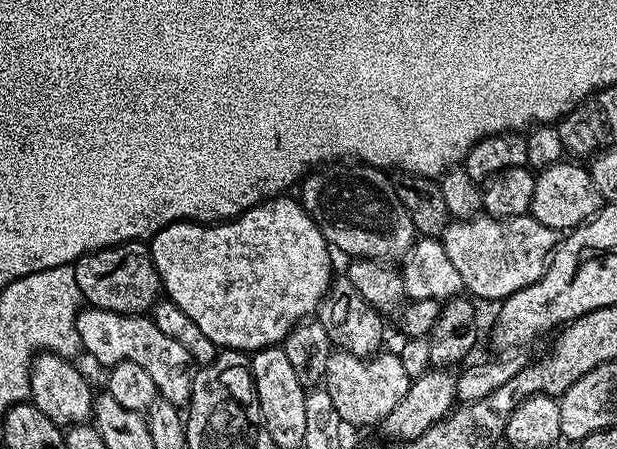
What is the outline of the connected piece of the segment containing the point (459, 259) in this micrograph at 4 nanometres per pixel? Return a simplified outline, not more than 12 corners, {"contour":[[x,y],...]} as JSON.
{"contour":[[528,213],[451,220],[440,240],[473,298],[543,276],[562,235]]}

